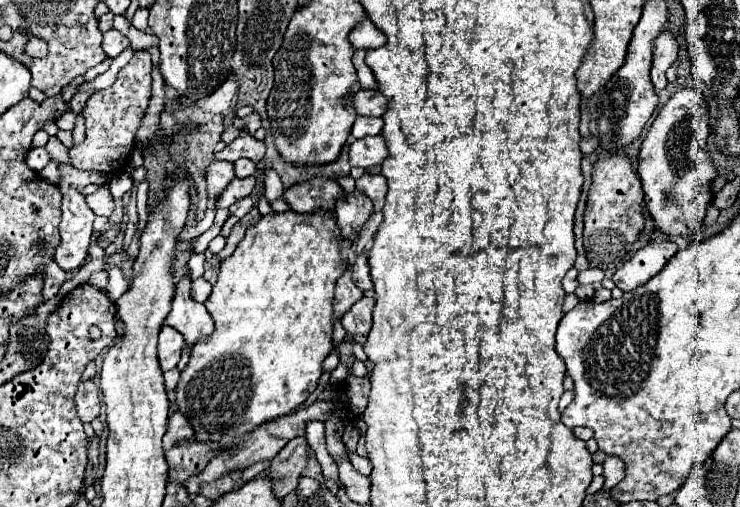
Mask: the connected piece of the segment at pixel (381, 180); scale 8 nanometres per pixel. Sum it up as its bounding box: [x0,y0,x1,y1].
[356,174,386,212]

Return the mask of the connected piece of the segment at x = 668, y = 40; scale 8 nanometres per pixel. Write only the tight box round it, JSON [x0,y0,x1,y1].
[652,30,678,88]

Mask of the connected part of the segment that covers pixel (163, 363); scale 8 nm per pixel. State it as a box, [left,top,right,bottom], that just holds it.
[158,326,184,372]

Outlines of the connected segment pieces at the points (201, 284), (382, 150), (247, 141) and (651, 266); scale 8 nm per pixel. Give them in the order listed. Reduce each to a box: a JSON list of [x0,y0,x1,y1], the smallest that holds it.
[[192,278,212,302],[350,136,388,168],[214,130,266,164],[612,240,678,292]]

